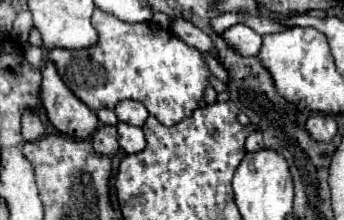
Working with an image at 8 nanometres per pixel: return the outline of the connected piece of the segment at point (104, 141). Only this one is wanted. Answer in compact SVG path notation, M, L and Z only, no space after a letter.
M98 126L98 130L92 134L92 146L98 154L114 156L120 150L116 142L116 126Z

